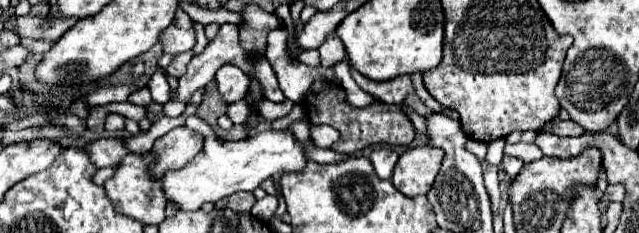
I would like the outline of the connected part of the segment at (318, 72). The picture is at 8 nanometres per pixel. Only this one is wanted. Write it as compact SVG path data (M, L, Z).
M276 28L268 34L268 48L266 48L266 58L278 78L280 90L288 100L302 102L302 98L310 92L310 86L314 82L332 82L340 86L340 80L332 68L324 68L322 64L308 66L290 58L290 54L286 52L288 38L287 30Z

